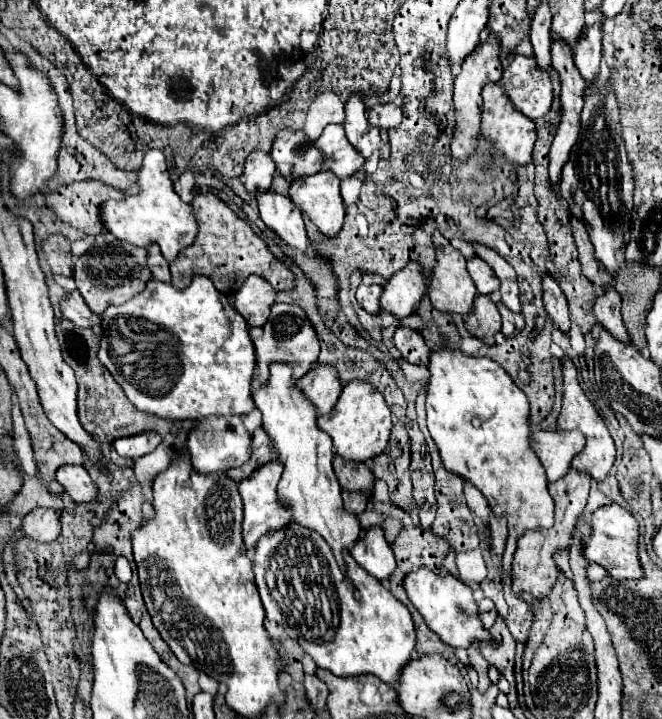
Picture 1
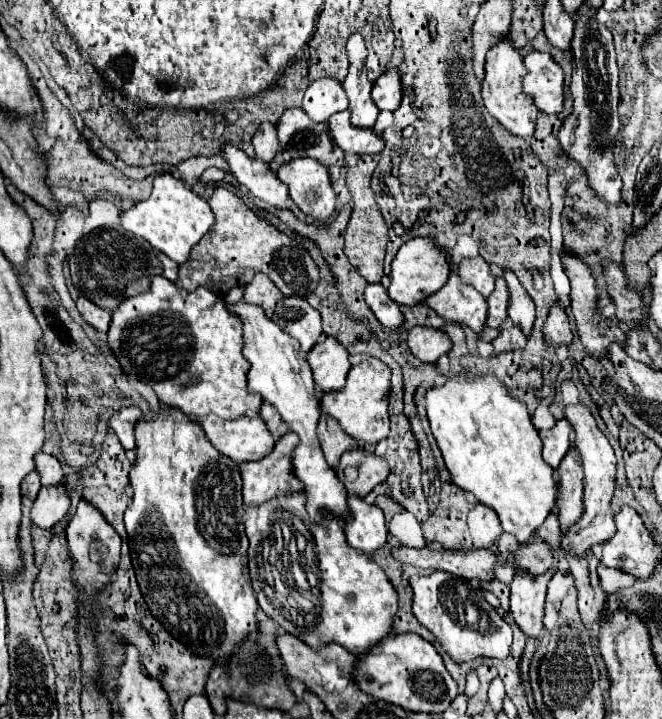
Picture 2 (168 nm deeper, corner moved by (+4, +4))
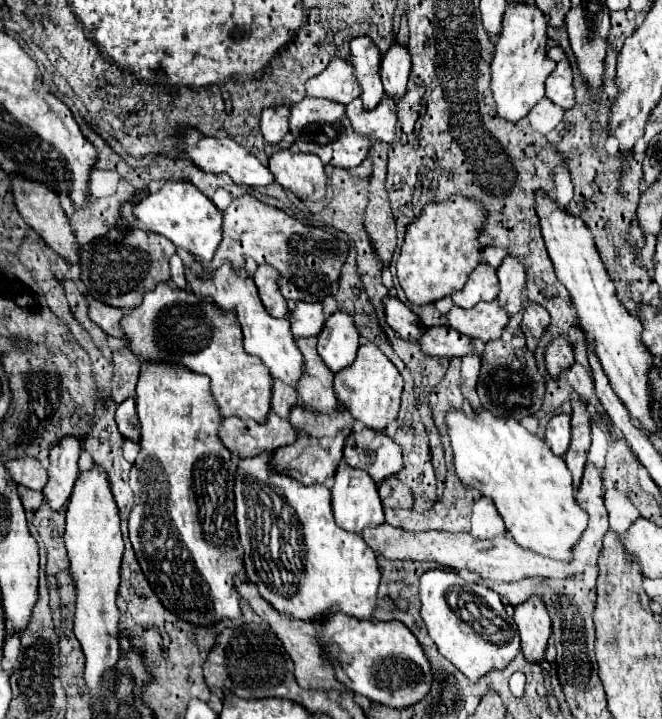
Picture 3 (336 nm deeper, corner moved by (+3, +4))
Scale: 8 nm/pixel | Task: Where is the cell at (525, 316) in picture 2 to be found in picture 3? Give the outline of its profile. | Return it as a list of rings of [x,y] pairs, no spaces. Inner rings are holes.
[[[534,304],[526,306],[524,320],[522,320],[522,332],[526,336],[526,346],[532,354],[538,346],[538,340],[546,332],[548,324],[550,324],[550,314],[542,306],[534,306]]]

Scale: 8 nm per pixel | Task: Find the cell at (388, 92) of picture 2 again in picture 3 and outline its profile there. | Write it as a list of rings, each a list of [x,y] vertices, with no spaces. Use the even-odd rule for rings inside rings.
[[[394,42],[390,50],[382,56],[382,84],[386,96],[394,96],[398,100],[406,92],[410,66],[412,64],[408,48]]]

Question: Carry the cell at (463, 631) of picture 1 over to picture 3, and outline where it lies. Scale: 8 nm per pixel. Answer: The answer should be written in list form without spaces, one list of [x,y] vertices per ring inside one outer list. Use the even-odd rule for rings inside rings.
[[[428,570],[420,580],[422,620],[440,654],[448,658],[470,682],[478,682],[494,670],[504,670],[520,652],[516,626],[508,626],[508,616],[500,596],[480,584],[470,584],[450,570]]]

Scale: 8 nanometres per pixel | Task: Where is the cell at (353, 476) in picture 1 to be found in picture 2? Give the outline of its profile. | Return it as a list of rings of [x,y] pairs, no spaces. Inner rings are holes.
[[[321,416],[321,420],[319,420],[317,434],[321,440],[325,460],[331,468],[339,466],[339,458],[343,452],[359,448],[359,444],[351,436],[345,436],[345,432],[341,432],[341,428],[337,428],[337,424],[333,424],[333,420],[325,420],[325,416]]]

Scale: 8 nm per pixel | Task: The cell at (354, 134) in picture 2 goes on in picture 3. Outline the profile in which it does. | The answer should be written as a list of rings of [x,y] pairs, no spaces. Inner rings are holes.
[[[384,96],[374,110],[364,110],[362,100],[356,98],[346,106],[346,114],[358,134],[382,142],[392,142],[396,136],[396,100],[390,96]]]

